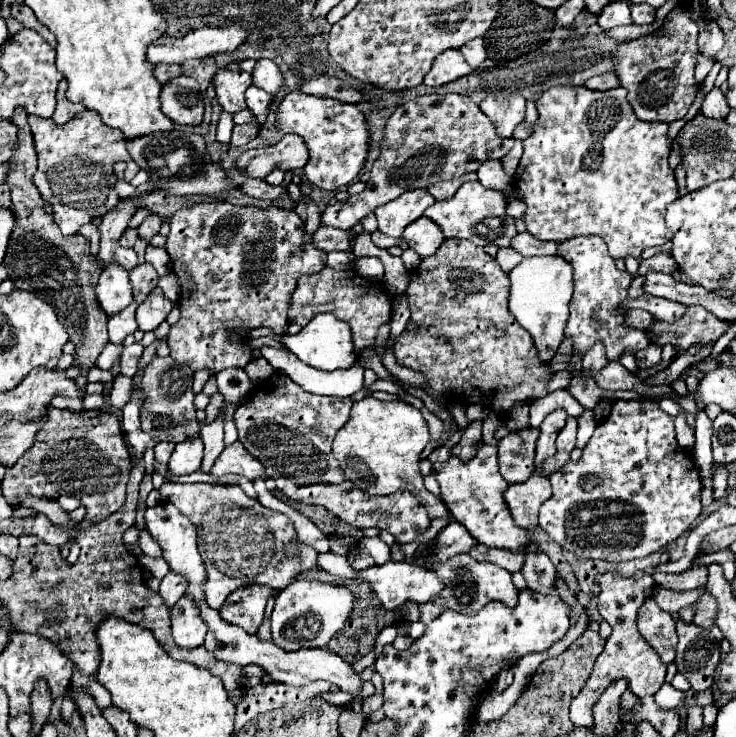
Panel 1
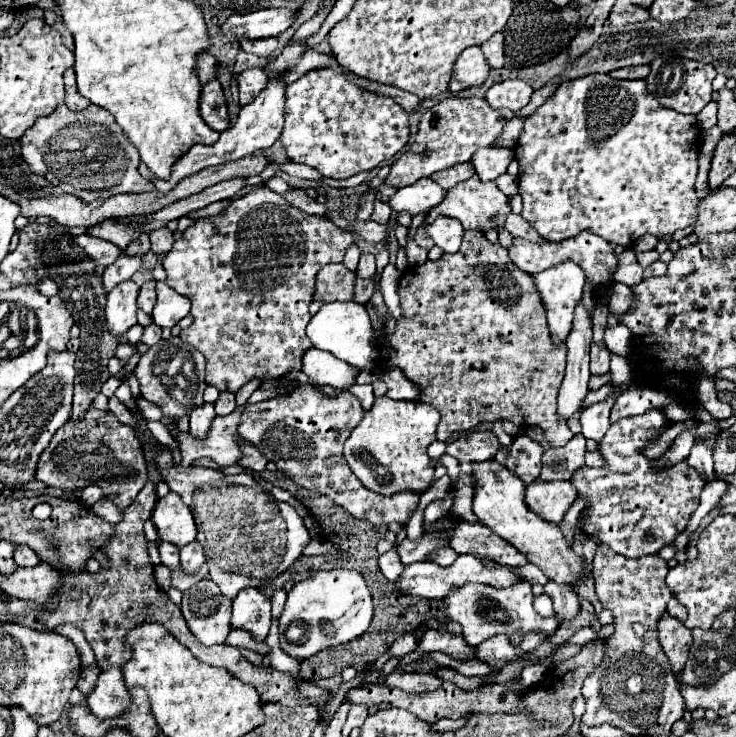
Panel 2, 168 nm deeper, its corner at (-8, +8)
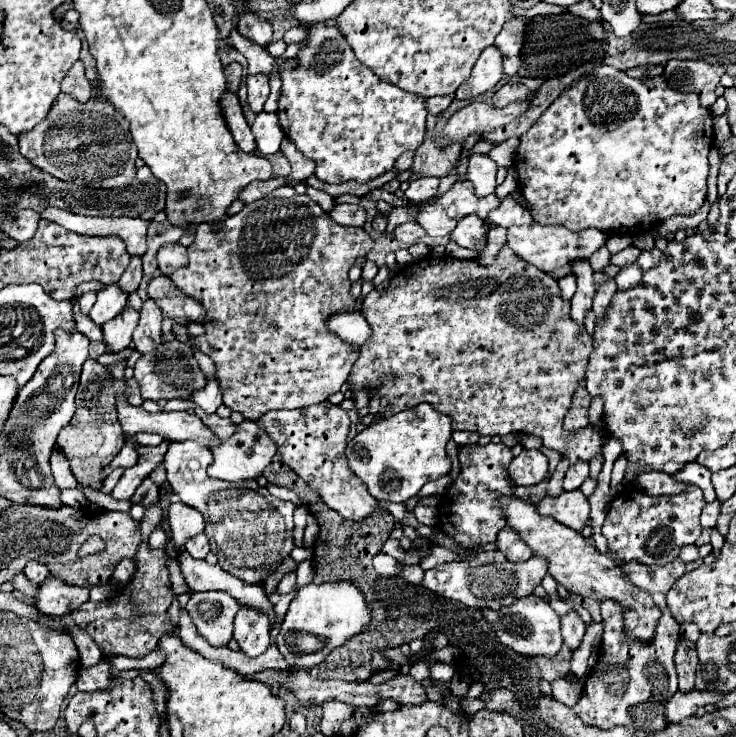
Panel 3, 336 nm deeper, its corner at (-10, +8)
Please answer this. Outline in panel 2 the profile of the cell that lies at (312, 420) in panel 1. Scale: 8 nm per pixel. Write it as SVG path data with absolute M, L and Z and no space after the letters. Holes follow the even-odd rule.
M301 384L298 388L294 388L290 394L278 394L274 398L262 400L258 404L246 406L242 412L242 420L238 424L238 434L242 438L246 438L248 442L252 442L270 462L274 462L278 466L280 472L284 472L298 486L328 496L334 504L342 506L354 518L364 518L364 520L372 522L374 526L390 524L390 522L406 524L418 508L418 502L420 502L418 492L398 492L398 496L380 496L376 492L362 488L360 480L356 476L352 476L348 464L340 462L340 460L344 460L342 446L344 446L346 438L350 436L350 430L362 420L362 416L364 416L362 404L354 394L340 392L334 398L326 398L326 394L318 386Z

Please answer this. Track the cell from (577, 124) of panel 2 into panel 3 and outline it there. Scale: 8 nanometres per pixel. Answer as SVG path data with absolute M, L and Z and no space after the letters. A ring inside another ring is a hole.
M598 64L590 74L584 74L578 84L572 82L552 104L550 108L538 118L538 122L520 138L518 152L514 156L514 168L518 172L518 186L522 196L532 204L530 212L536 222L548 224L548 226L566 226L572 228L574 232L594 226L602 232L608 234L628 234L628 236L640 236L650 232L650 228L658 226L662 220L676 216L676 214L694 214L700 210L700 206L706 202L706 178L708 178L708 152L714 144L714 128L712 128L712 112L710 108L704 108L700 104L700 96L694 92L676 92L668 88L668 82L664 76L654 76L646 80L636 80L630 78L626 72Z

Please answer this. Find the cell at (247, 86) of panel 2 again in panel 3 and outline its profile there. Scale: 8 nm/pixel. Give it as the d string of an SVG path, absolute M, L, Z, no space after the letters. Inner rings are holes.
M252 74L246 78L246 86L248 86L248 104L258 114L264 108L264 102L270 94L268 76L266 74Z

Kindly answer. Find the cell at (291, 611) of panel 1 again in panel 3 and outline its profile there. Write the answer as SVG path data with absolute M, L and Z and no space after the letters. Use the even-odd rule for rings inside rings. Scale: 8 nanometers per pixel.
M350 582L320 584L320 586L308 584L304 588L300 588L296 598L290 602L290 608L288 608L284 622L280 626L280 632L276 636L276 646L278 646L280 654L288 660L290 666L312 668L312 666L324 662L324 658L334 648L342 646L348 638L364 632L364 628L368 626L368 620L370 620L368 604L358 586L354 586ZM300 636L314 636L318 642L322 642L322 646L314 652L306 652L306 650L302 650L302 644L298 640Z

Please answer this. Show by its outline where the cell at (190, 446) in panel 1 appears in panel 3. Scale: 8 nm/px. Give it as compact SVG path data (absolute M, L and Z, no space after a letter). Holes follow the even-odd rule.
M210 376L206 378L206 386L196 392L196 396L192 396L192 400L204 408L208 414L214 414L216 408L222 404L222 388L220 388L220 382L218 382L218 376Z

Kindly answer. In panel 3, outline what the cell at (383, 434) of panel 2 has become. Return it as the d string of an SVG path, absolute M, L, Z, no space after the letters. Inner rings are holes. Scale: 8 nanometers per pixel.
M418 404L392 418L378 420L356 434L352 444L346 446L350 470L366 484L368 492L380 502L406 502L416 496L430 480L446 476L452 468L446 444L452 438L450 416L436 412L430 404Z

